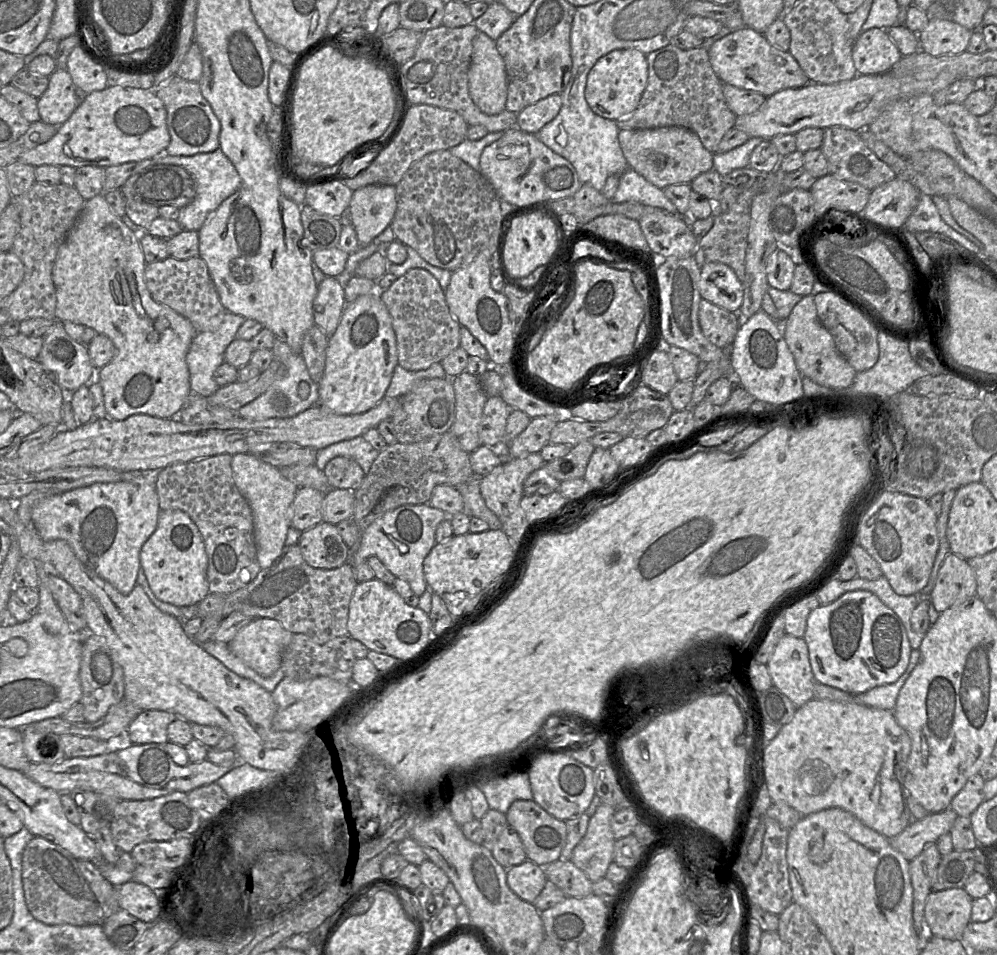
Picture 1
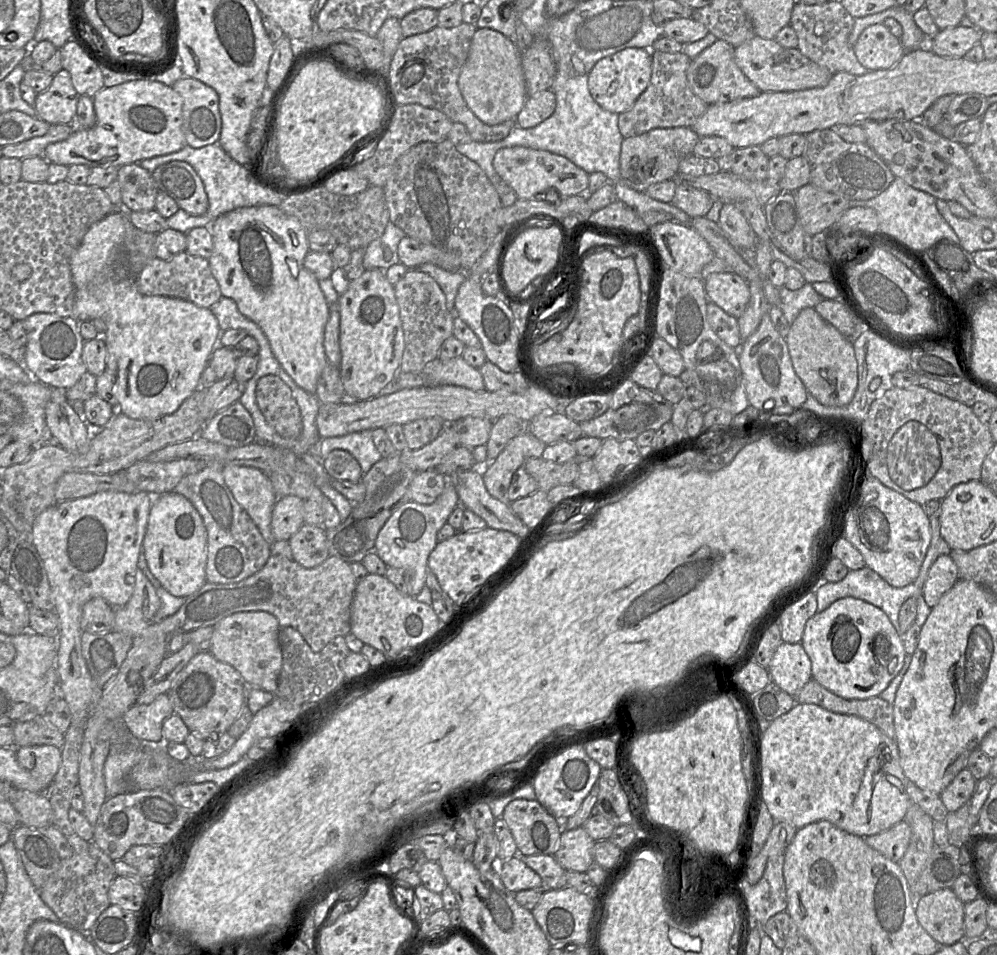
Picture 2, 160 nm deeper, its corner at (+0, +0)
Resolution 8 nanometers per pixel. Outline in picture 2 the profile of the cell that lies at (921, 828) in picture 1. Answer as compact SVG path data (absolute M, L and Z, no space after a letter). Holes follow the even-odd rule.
M903 820L882 833L862 838L871 848L898 863L910 843L911 829Z

